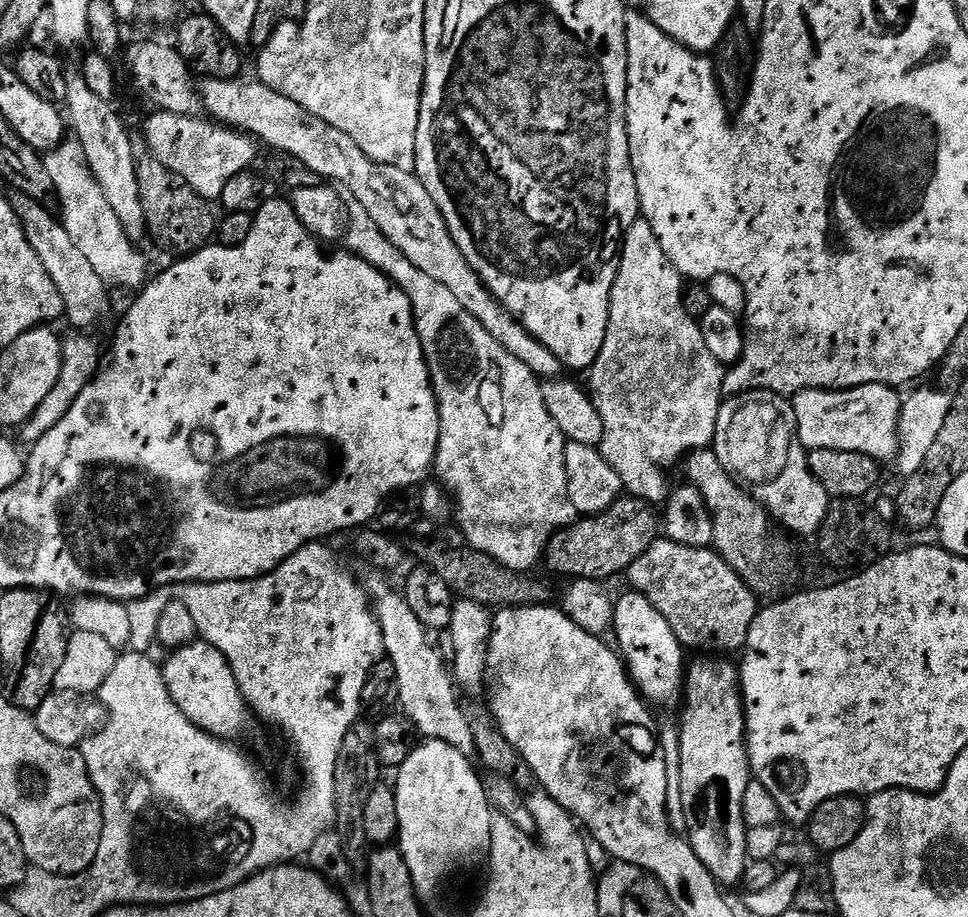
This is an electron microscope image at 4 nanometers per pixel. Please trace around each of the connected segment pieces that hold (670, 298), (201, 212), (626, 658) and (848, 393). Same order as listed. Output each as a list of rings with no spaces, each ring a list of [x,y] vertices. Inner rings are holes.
[[[643,218],[634,221],[624,232],[624,242],[620,249],[620,265],[616,271],[614,286],[610,294],[610,314],[606,326],[606,338],[602,342],[602,350],[598,354],[598,358],[590,369],[590,375],[592,375],[590,395],[598,414],[602,418],[602,438],[598,445],[601,454],[606,458],[606,462],[610,462],[610,466],[614,466],[618,478],[622,478],[624,492],[627,495],[636,496],[639,500],[644,500],[653,506],[663,505],[670,493],[668,476],[666,473],[660,472],[660,468],[674,463],[675,460],[681,459],[680,461],[683,461],[685,457],[693,452],[702,452],[713,447],[716,438],[716,427],[718,426],[718,414],[724,396],[725,365],[720,364],[718,358],[714,358],[714,354],[710,354],[710,349],[706,346],[706,338],[702,338],[702,330],[698,321],[690,318],[690,314],[686,314],[686,306],[684,305],[685,287],[686,284],[680,272],[670,262],[670,258],[666,258],[666,254],[658,242],[650,222]]]
[[[144,154],[136,161],[138,194],[142,198],[142,214],[148,223],[147,235],[153,236],[164,248],[176,254],[191,254],[213,243],[218,227],[218,216],[212,213],[213,205],[195,192],[170,166],[162,166],[158,158]]]
[[[625,592],[621,600],[615,601],[612,613],[612,628],[616,632],[615,647],[628,669],[628,675],[632,677],[632,683],[645,701],[653,705],[668,704],[678,699],[684,688],[686,649],[678,642],[674,630],[670,630],[670,622],[666,622],[666,618],[654,610],[654,606],[641,592]]]
[[[863,384],[857,388],[842,388],[839,390],[829,390],[827,388],[808,388],[805,392],[796,393],[792,400],[792,409],[798,422],[798,438],[804,443],[805,449],[825,448],[826,450],[854,450],[858,454],[873,456],[877,462],[891,461],[900,450],[900,409],[902,396],[895,387],[887,384]]]

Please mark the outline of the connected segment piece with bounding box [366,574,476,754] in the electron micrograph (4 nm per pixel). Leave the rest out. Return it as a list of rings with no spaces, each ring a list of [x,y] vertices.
[[[372,574],[368,584],[366,580],[366,591],[372,611],[380,622],[387,659],[391,660],[394,670],[398,670],[399,707],[403,715],[411,720],[421,737],[441,740],[465,754],[475,753],[474,734],[470,734],[470,726],[466,726],[466,714],[461,701],[456,701],[458,688],[445,657],[443,660],[432,649],[428,641],[429,633],[422,622],[414,618],[414,610],[410,610],[403,595],[397,589],[395,592],[384,580],[387,579],[383,575]]]

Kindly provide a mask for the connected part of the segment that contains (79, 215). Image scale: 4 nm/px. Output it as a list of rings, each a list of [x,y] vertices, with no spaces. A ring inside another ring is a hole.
[[[75,138],[65,139],[63,144],[53,148],[44,156],[44,165],[50,174],[50,182],[55,199],[60,199],[58,219],[64,224],[75,243],[87,257],[94,271],[106,285],[116,288],[133,288],[139,290],[149,279],[148,264],[139,252],[137,245],[122,230],[122,222],[118,222],[118,214],[110,210],[110,202],[106,202],[106,194],[102,194],[102,186],[94,178],[90,166],[86,162],[86,154],[82,150],[82,142]]]

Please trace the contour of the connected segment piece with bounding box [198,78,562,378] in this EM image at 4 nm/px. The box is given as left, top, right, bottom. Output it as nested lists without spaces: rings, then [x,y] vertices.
[[[201,79],[198,91],[203,111],[209,112],[207,115],[215,118],[221,125],[235,128],[255,138],[261,145],[269,144],[270,147],[276,148],[272,150],[277,153],[293,156],[314,174],[318,174],[321,181],[331,182],[340,188],[350,190],[350,194],[354,194],[354,198],[358,198],[358,202],[362,202],[366,214],[370,214],[370,218],[374,218],[374,226],[378,226],[378,230],[382,230],[382,234],[386,234],[386,238],[390,238],[390,242],[394,242],[394,246],[398,246],[398,250],[402,250],[402,254],[406,254],[406,258],[410,258],[410,262],[414,262],[414,266],[418,266],[418,270],[422,270],[422,274],[434,278],[434,282],[442,282],[442,286],[446,286],[450,290],[450,294],[454,294],[454,298],[458,298],[462,310],[466,310],[471,316],[478,318],[478,322],[482,322],[486,334],[490,334],[490,338],[494,338],[494,342],[498,342],[498,346],[502,346],[510,354],[514,354],[514,358],[518,358],[518,362],[530,366],[530,370],[538,378],[556,378],[561,375],[562,365],[559,358],[550,350],[546,350],[546,346],[542,346],[542,342],[534,339],[496,301],[494,294],[490,294],[487,286],[480,281],[478,274],[470,266],[470,262],[466,262],[466,258],[462,258],[462,250],[458,250],[458,246],[446,226],[446,218],[442,218],[442,210],[438,210],[434,198],[430,198],[430,190],[426,190],[426,186],[422,186],[422,182],[415,172],[398,170],[398,166],[386,166],[374,162],[369,156],[362,154],[358,142],[354,142],[354,138],[350,138],[350,134],[342,134],[342,130],[330,126],[330,122],[322,122],[322,118],[310,114],[301,104],[294,102],[292,97],[281,94],[279,88],[272,88],[259,79],[256,79],[257,81],[244,79]]]

